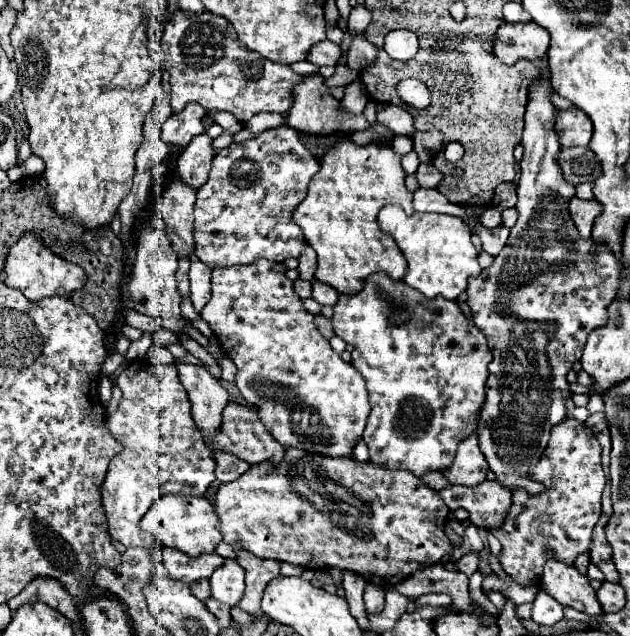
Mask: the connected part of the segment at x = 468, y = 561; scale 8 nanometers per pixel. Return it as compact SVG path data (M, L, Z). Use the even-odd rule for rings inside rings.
M469 553L469 555L465 555L463 559L455 561L455 567L457 567L459 571L463 571L465 575L475 573L477 567L479 567L479 553Z

